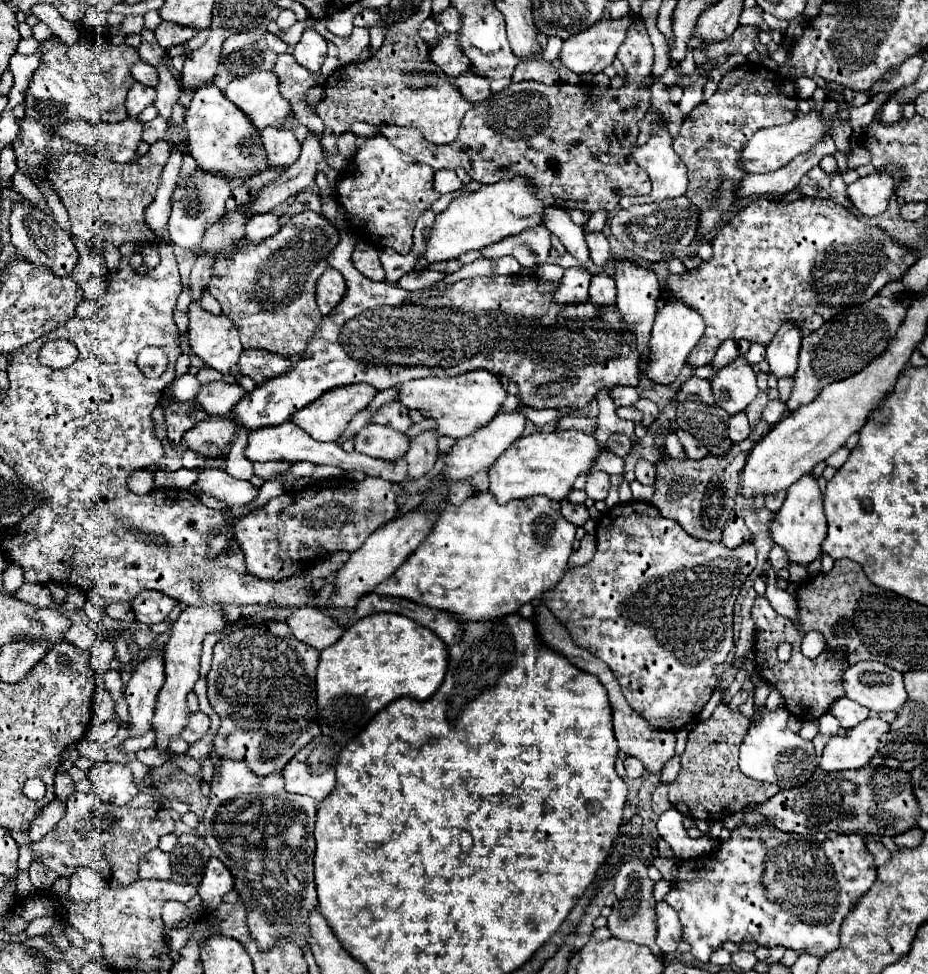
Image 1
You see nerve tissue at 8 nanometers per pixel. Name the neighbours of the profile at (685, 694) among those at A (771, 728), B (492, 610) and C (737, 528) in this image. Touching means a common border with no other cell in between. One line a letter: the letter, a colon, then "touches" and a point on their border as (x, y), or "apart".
A: apart
B: touches (557, 583)
C: touches (734, 548)

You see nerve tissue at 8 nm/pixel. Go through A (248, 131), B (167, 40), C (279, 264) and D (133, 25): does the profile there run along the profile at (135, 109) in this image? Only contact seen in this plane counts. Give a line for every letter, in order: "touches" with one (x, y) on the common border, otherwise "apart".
A: apart
B: apart
C: apart
D: apart

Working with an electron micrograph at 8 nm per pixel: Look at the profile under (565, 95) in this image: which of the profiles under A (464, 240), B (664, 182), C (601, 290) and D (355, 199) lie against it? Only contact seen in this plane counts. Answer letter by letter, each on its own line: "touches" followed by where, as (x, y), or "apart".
A: touches (530, 181)
B: touches (645, 172)
C: apart
D: touches (406, 152)

